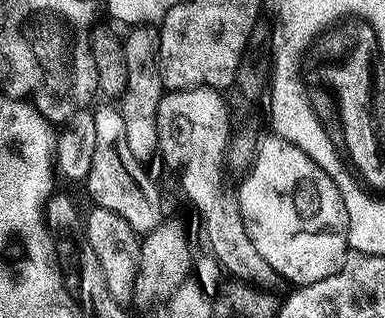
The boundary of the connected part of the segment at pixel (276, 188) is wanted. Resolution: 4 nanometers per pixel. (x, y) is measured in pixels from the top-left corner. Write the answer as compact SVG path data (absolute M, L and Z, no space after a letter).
M278 137L258 144L254 166L237 190L249 241L273 265L280 280L306 285L339 271L349 254L345 201L331 178L304 151Z

